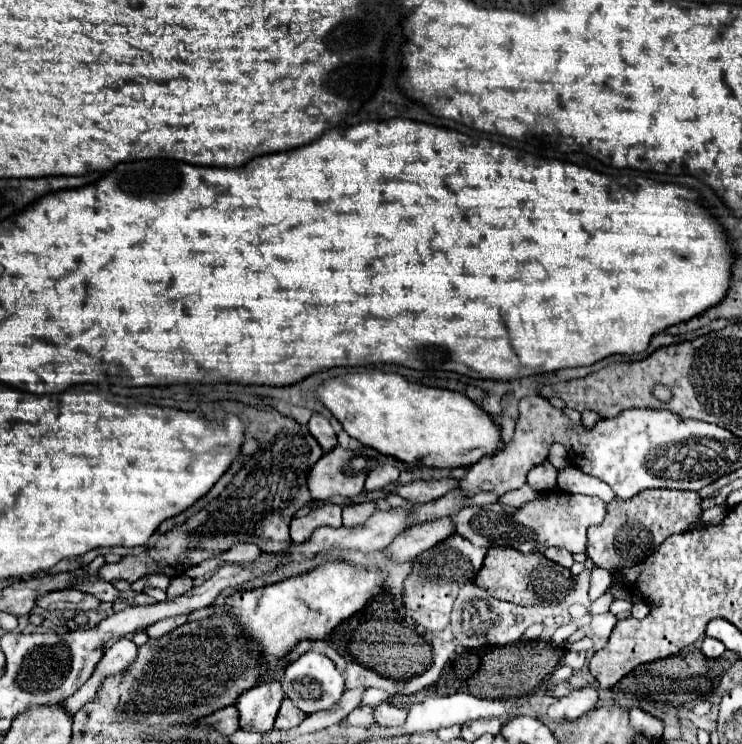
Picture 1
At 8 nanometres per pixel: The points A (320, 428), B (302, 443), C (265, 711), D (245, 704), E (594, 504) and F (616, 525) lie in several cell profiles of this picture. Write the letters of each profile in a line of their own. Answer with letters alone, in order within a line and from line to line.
A
B
C D
E
F

